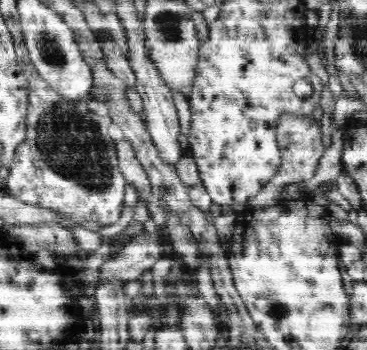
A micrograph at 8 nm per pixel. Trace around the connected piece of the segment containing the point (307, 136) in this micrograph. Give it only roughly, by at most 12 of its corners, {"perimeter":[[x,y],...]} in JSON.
{"perimeter":[[283,112],[277,120],[279,174],[251,198],[277,205],[286,184],[307,181],[323,156],[313,118]]}

